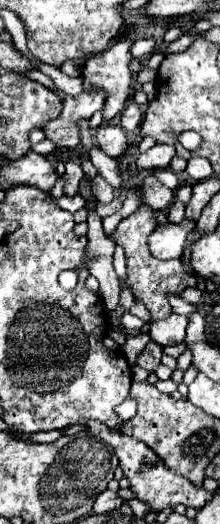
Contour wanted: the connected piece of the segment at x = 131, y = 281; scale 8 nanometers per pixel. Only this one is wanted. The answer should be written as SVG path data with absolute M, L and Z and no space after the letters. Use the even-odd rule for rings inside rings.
M141 208L135 214L123 218L119 222L119 226L115 228L115 232L111 234L111 240L115 244L123 246L125 260L127 260L127 276L121 282L121 286L131 290L131 294L147 306L147 310L151 314L149 322L167 318L171 314L171 306L167 302L169 294L181 294L185 288L197 286L197 278L185 274L183 264L179 260L157 260L157 258L151 256L149 246L147 246L147 236L155 230L155 226L157 226L157 222L155 222L153 214L149 210L145 210L145 208Z

